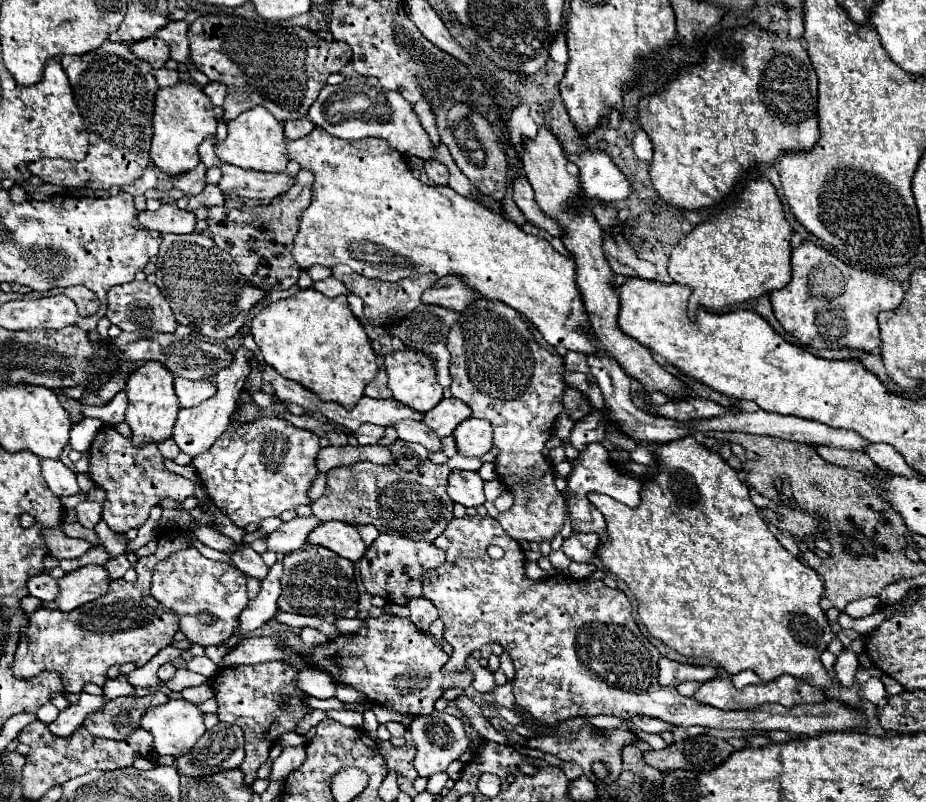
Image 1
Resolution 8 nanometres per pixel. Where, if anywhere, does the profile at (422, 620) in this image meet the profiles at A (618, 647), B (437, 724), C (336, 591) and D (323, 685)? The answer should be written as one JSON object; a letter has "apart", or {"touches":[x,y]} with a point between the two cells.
{"A":{"touches":[432,604]},"B":"apart","C":"apart","D":"apart"}

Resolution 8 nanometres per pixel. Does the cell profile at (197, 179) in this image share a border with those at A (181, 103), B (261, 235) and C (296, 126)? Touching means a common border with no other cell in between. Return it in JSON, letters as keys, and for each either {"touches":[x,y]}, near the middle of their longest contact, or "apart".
{"A":{"touches":[186,171]},"B":"apart","C":"apart"}

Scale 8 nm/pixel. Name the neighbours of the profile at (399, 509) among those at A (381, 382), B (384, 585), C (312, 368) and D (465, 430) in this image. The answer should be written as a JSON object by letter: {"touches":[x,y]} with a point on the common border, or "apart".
{"A":"apart","B":{"touches":[407,537]},"C":"apart","D":{"touches":[469,456]}}

